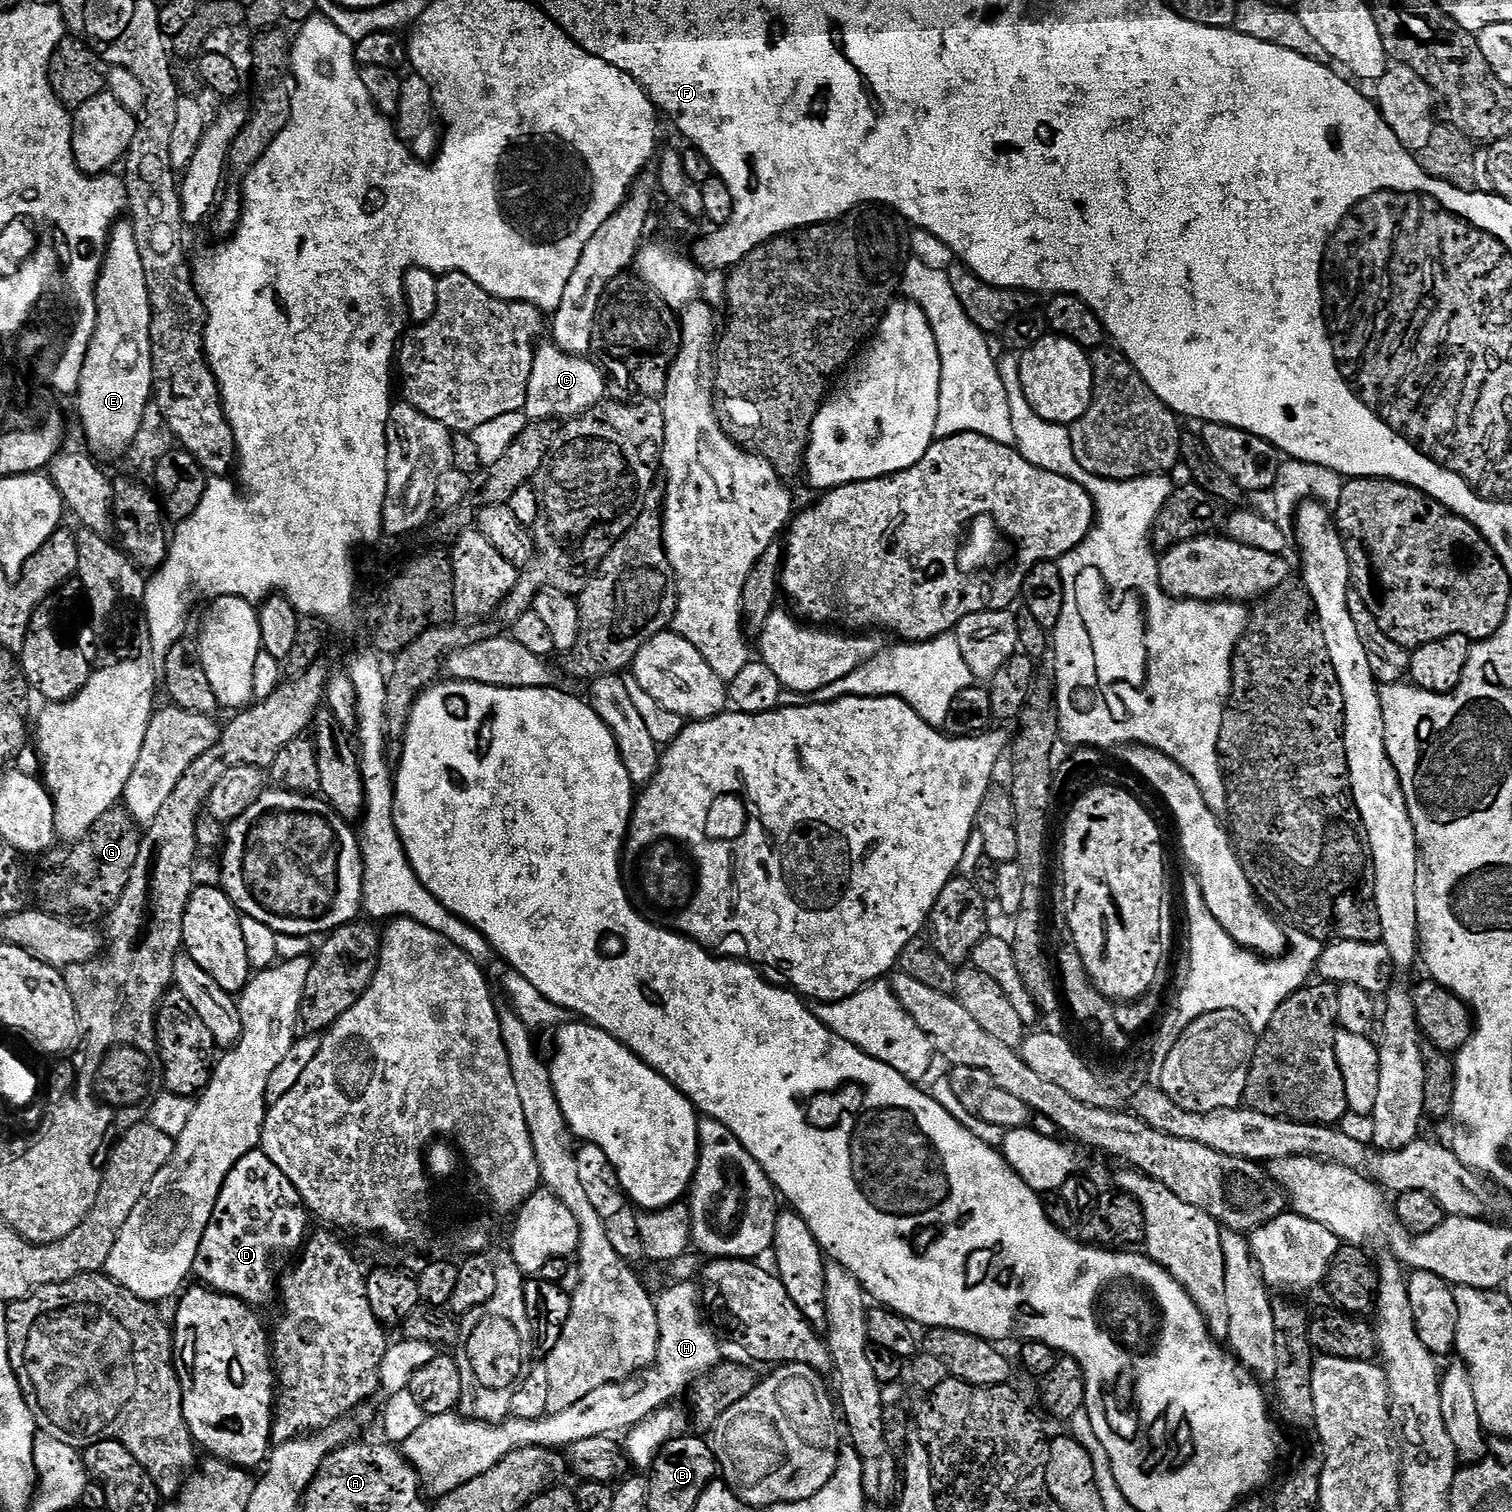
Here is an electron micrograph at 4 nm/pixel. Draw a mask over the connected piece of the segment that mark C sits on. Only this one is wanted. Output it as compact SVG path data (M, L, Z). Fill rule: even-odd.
M553 342L542 344L536 348L526 402L522 409L529 421L567 422L583 416L605 399L606 376L599 364L584 356L568 355Z

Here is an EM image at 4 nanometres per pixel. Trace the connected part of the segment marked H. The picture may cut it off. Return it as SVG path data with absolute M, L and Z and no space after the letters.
M672 1282L668 1286L669 1288L661 1296L655 1297L658 1330L660 1331L660 1345L656 1351L656 1359L651 1366L636 1373L635 1376L630 1376L627 1380L620 1380L617 1384L598 1386L598 1390L586 1394L586 1398L574 1402L574 1406L569 1406L566 1410L549 1412L547 1416L537 1420L509 1418L500 1424L487 1424L481 1420L467 1420L465 1416L460 1415L459 1411L425 1416L422 1426L418 1426L418 1431L410 1434L410 1438L406 1438L406 1442L402 1445L404 1456L416 1467L423 1487L431 1495L433 1492L433 1497L439 1498L458 1490L458 1486L466 1486L466 1482L470 1482L470 1478L478 1478L482 1474L486 1474L486 1470L490 1470L490 1466L498 1466L498 1462L502 1462L502 1458L506 1458L506 1454L510 1454L514 1450L523 1448L564 1450L574 1442L582 1442L586 1438L627 1433L637 1424L642 1423L647 1416L653 1416L658 1409L669 1407L675 1401L672 1399L679 1392L687 1393L693 1381L721 1361L720 1344L716 1341L715 1334L704 1325L705 1313L700 1305L701 1289L692 1282Z

